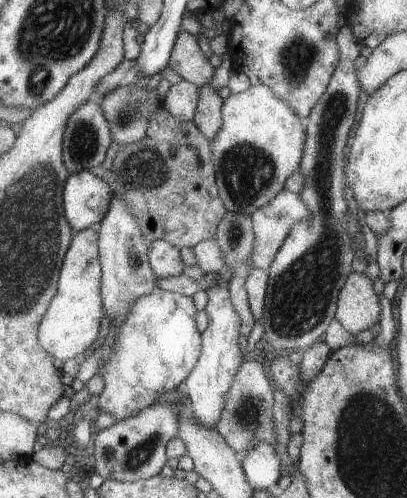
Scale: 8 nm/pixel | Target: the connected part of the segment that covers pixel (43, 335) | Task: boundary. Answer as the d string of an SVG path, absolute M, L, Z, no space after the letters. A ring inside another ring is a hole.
M91 226L73 232L58 274L56 293L51 298L38 326L38 343L47 354L64 362L67 358L82 353L95 340L104 313L100 282L96 227Z

